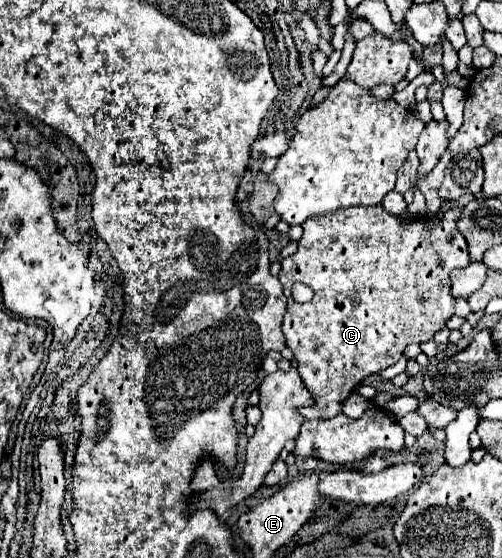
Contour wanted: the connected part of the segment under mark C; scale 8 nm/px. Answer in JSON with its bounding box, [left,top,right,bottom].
[278,206,470,418]

